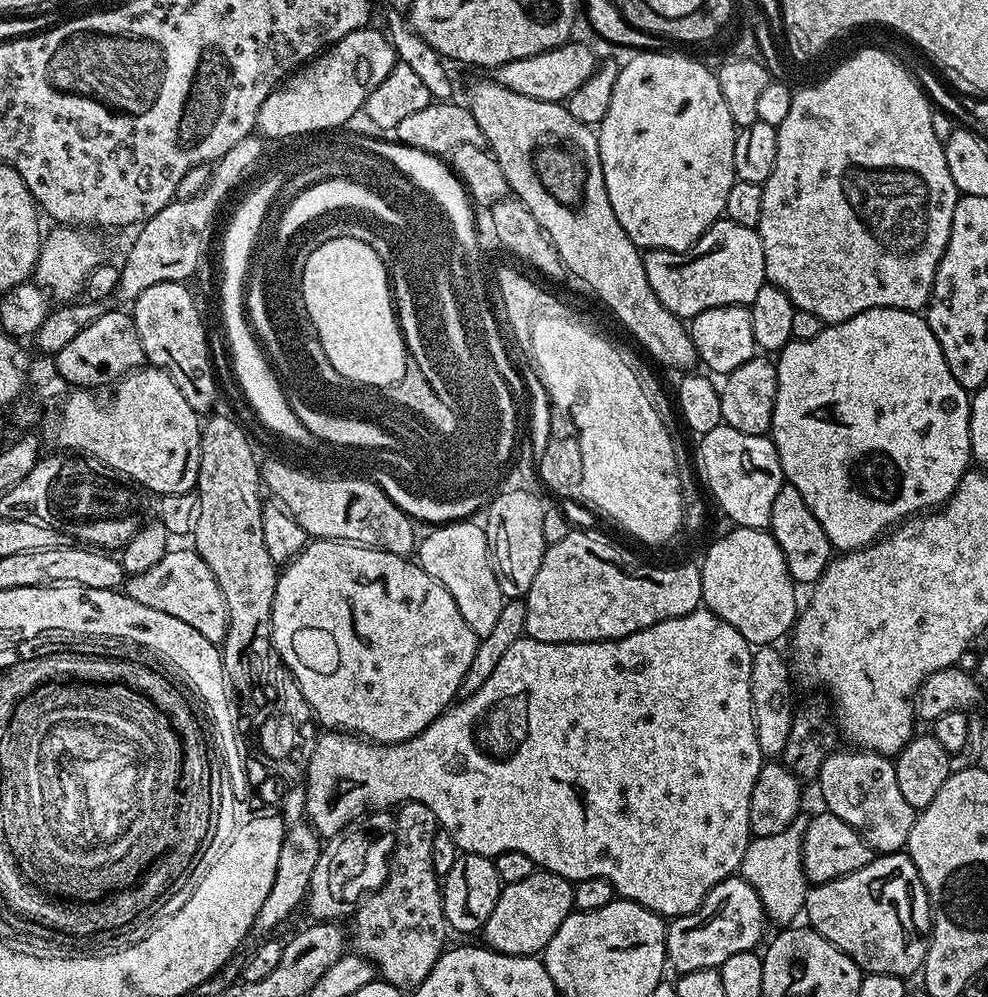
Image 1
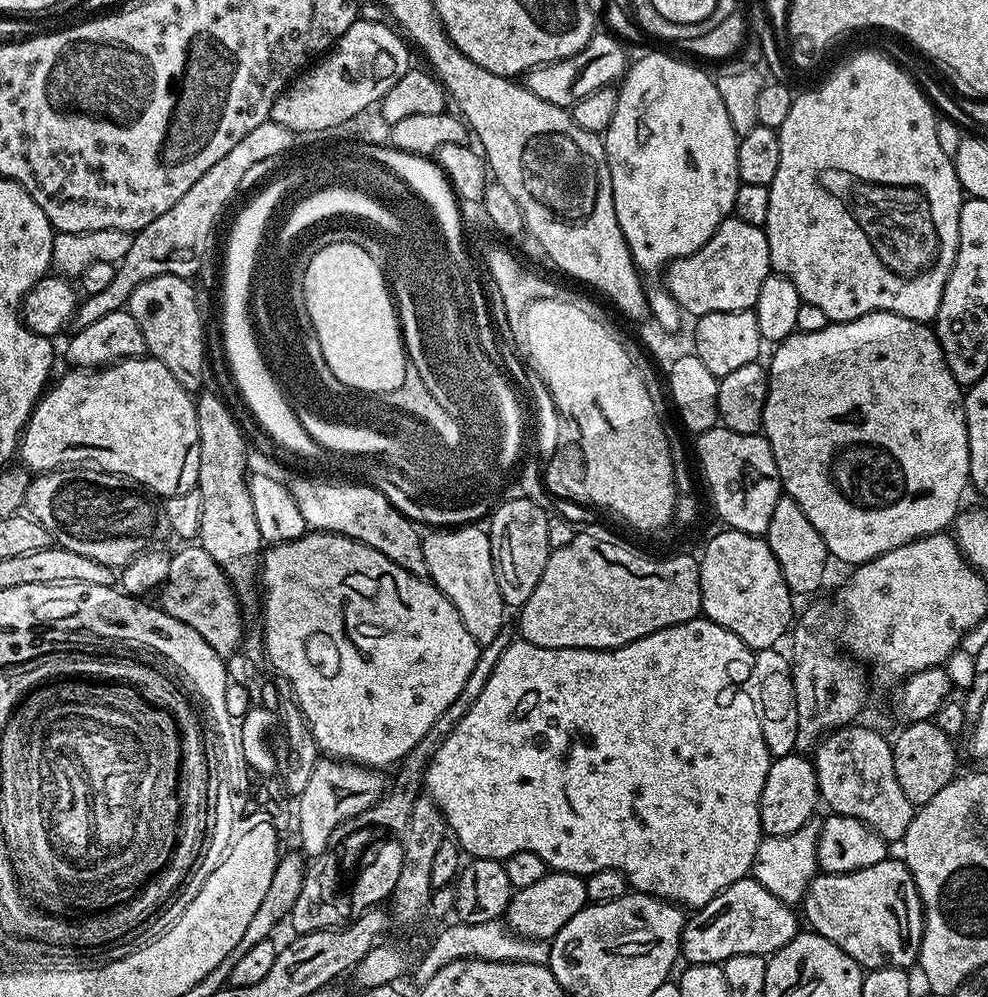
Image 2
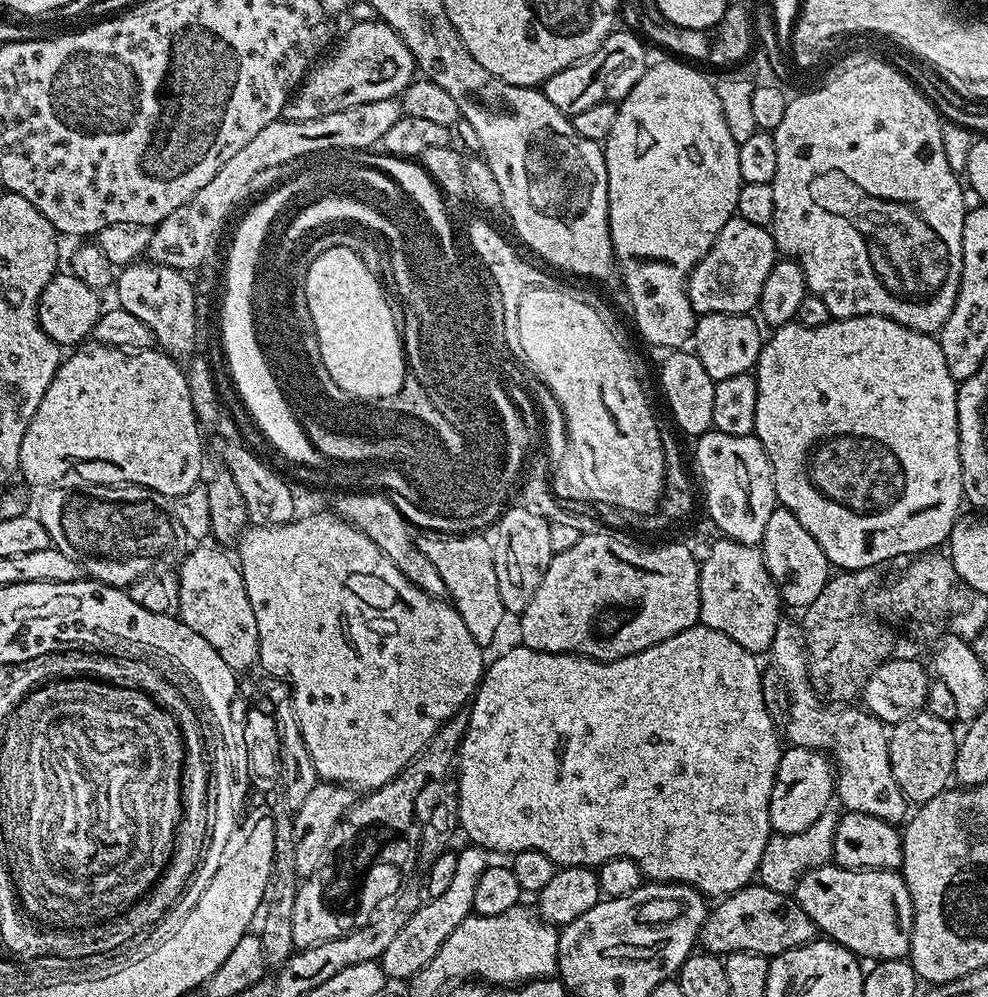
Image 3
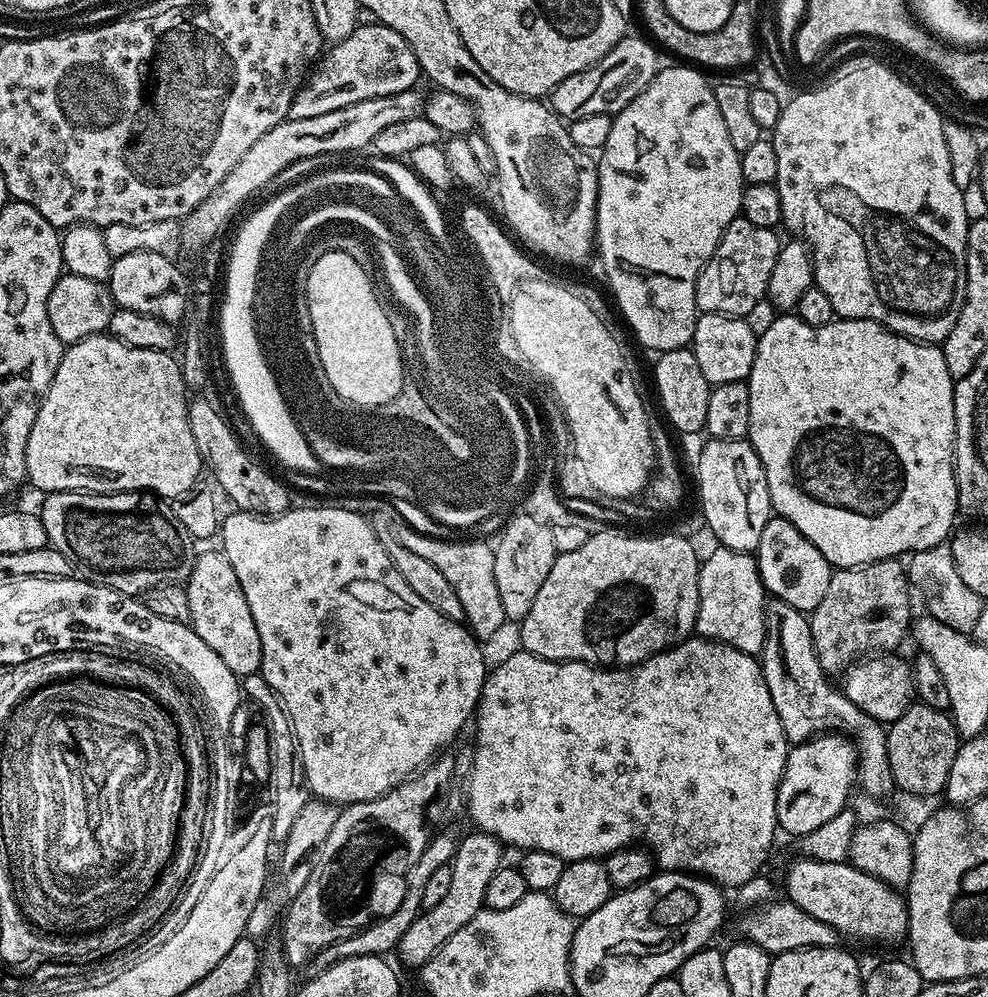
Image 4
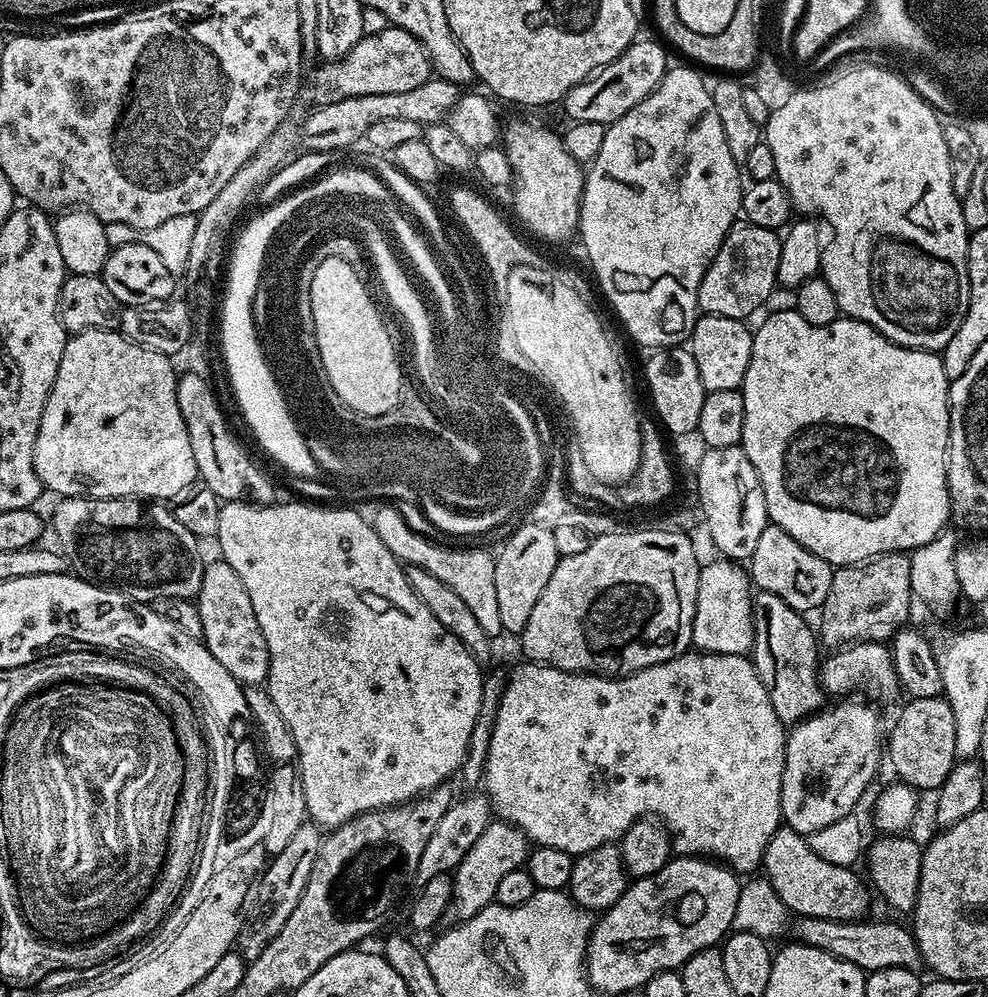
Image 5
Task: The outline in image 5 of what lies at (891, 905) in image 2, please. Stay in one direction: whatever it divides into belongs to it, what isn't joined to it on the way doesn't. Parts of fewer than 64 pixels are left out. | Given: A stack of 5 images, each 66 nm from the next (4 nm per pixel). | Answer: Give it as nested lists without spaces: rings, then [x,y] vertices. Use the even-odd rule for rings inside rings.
[[[781,826],[770,838],[762,868],[789,913],[797,917],[813,916],[827,920],[859,921],[869,915],[869,885],[863,879],[860,881],[852,868],[822,862],[822,858],[814,854],[807,839],[790,827]]]

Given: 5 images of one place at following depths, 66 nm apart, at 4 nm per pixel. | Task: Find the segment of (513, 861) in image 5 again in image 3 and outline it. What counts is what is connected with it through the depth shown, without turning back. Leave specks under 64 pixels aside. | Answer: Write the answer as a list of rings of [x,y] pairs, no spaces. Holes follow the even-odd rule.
[[[467,847],[456,852],[458,867],[454,870],[450,887],[443,894],[425,899],[414,918],[410,918],[410,922],[402,926],[398,938],[394,938],[394,942],[390,942],[390,946],[386,946],[386,950],[380,955],[378,963],[389,981],[411,980],[414,974],[418,974],[418,970],[422,970],[422,966],[426,966],[426,962],[430,962],[430,958],[434,958],[434,954],[438,954],[438,950],[442,950],[442,942],[446,942],[446,938],[454,934],[455,928],[467,916],[473,915],[474,890],[478,886],[478,878],[482,878],[484,871],[490,867],[490,856],[483,848]]]

